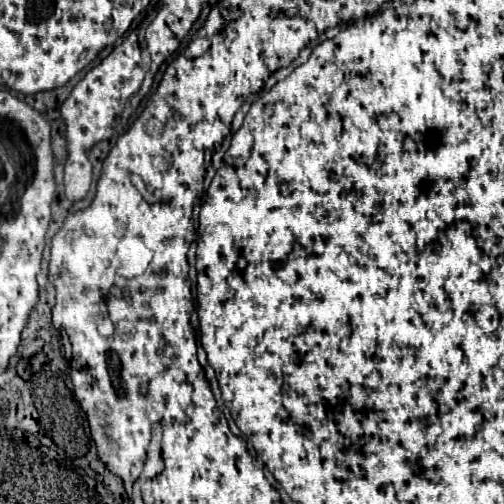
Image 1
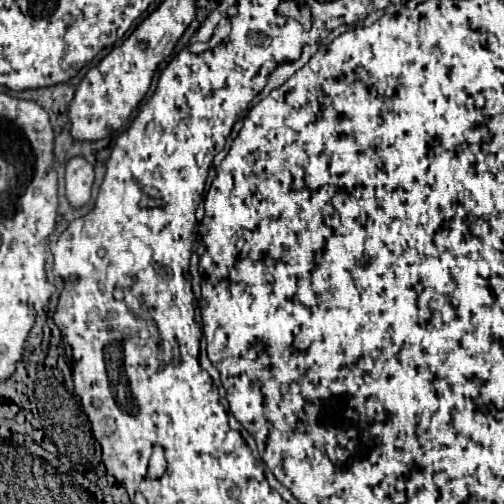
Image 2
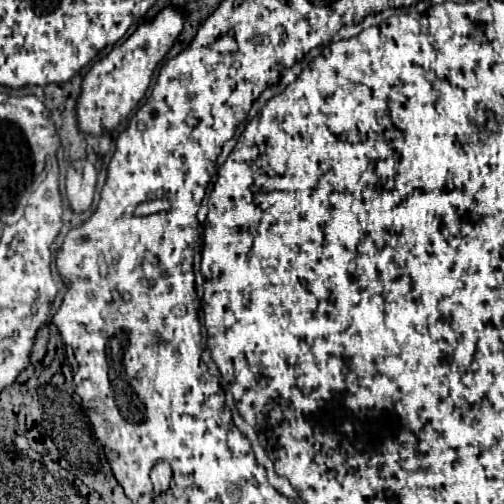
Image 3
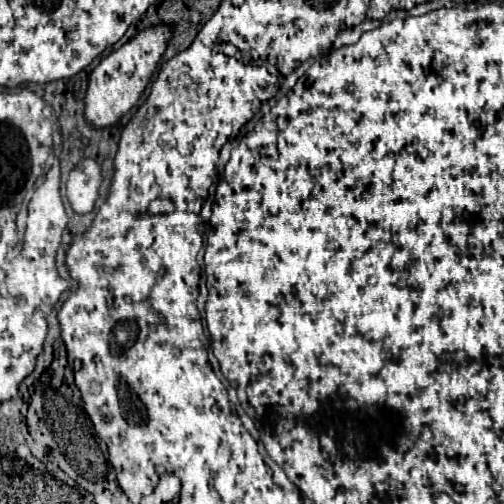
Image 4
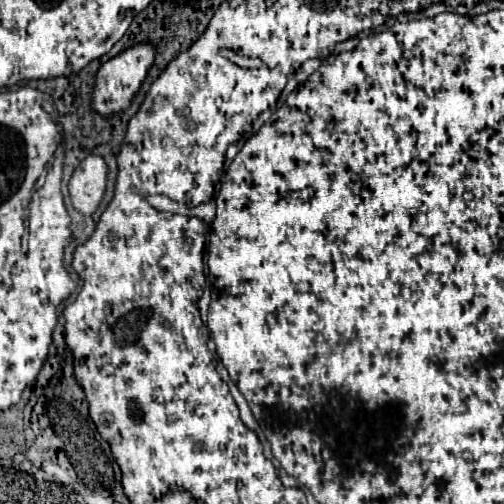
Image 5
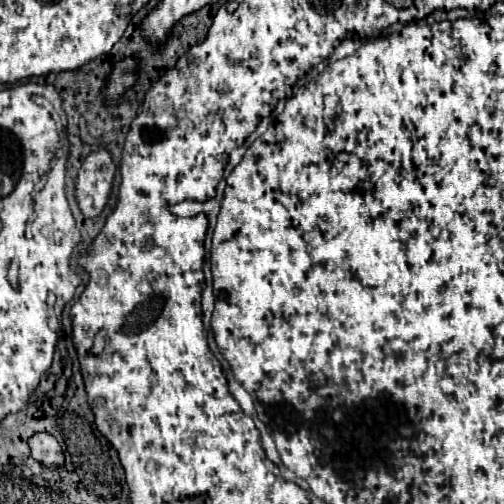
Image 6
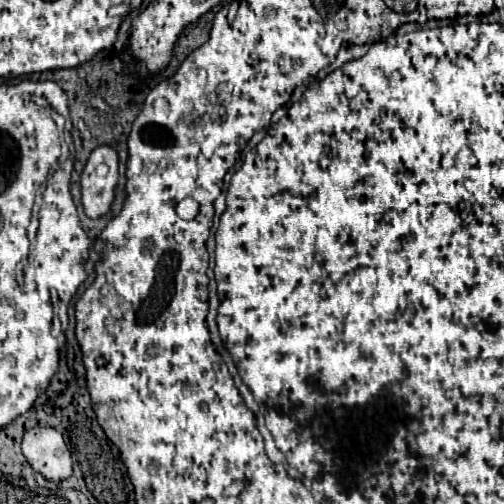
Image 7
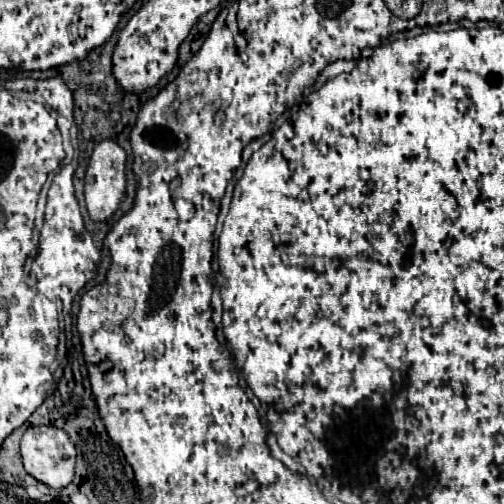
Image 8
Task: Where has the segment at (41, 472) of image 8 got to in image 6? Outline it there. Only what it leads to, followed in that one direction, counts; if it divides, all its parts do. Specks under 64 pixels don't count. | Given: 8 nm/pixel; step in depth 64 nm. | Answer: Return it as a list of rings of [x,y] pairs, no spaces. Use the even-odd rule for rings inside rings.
[[[36,432],[28,440],[28,446],[30,446],[32,458],[36,462],[40,462],[44,468],[48,468],[48,470],[62,470],[64,468],[64,464],[66,464],[64,450],[52,434]]]

